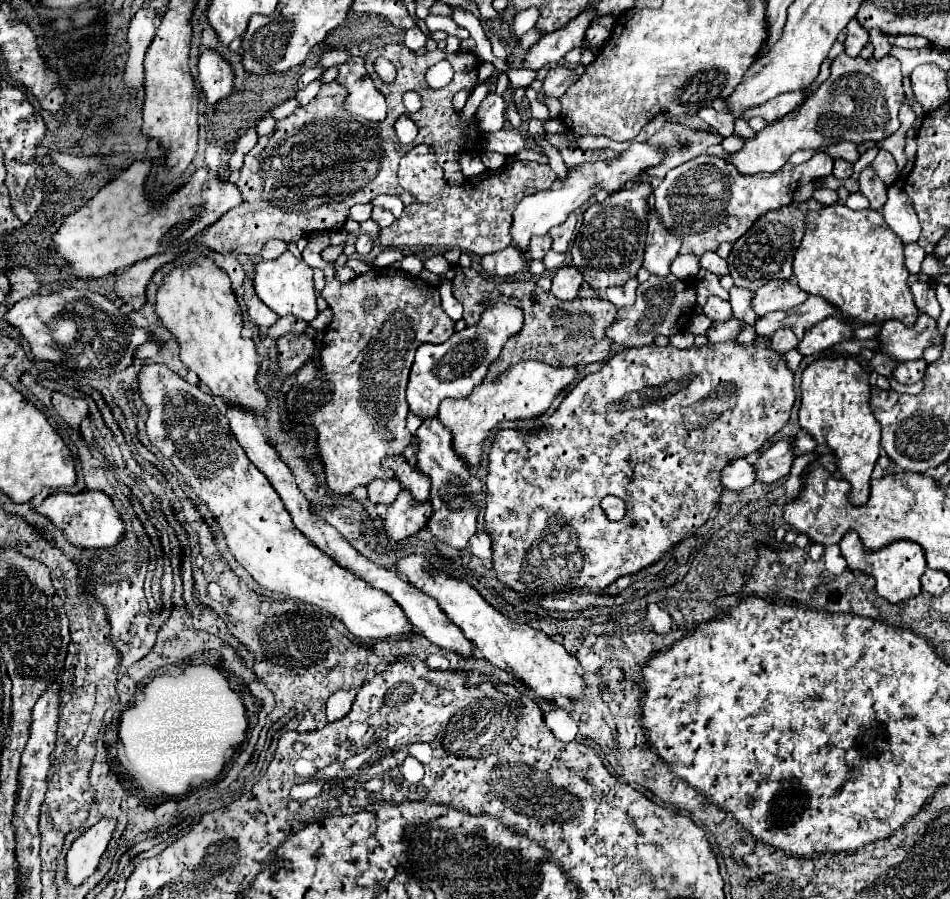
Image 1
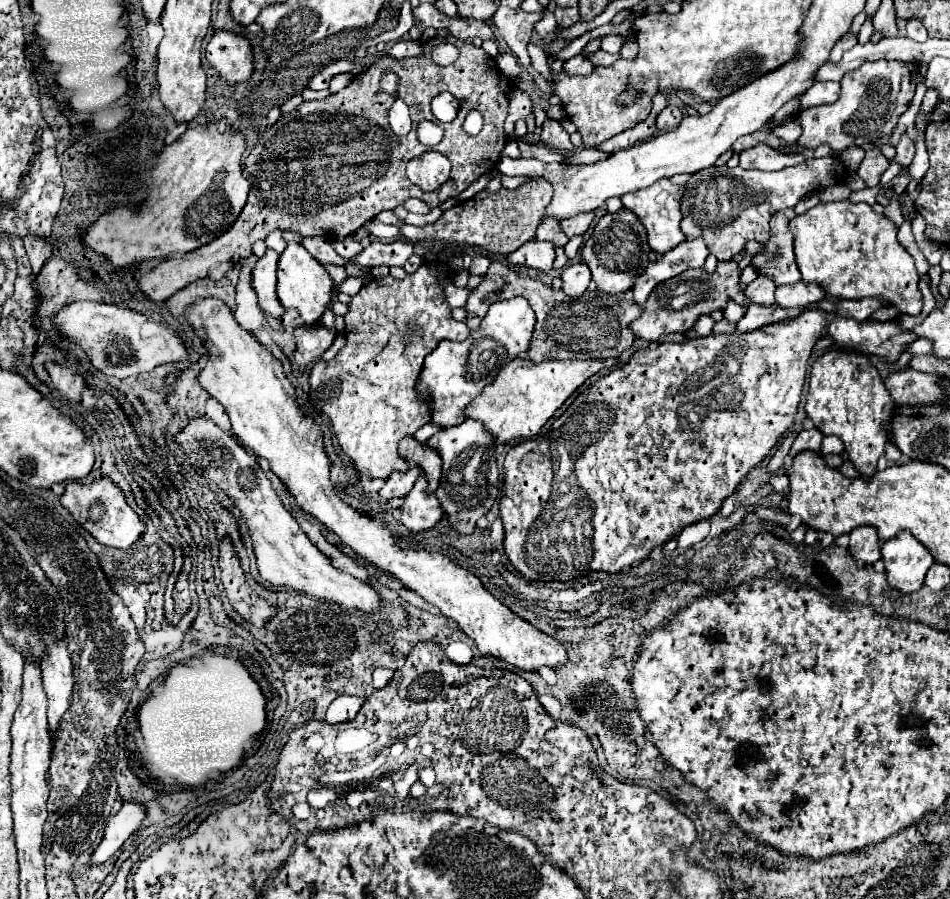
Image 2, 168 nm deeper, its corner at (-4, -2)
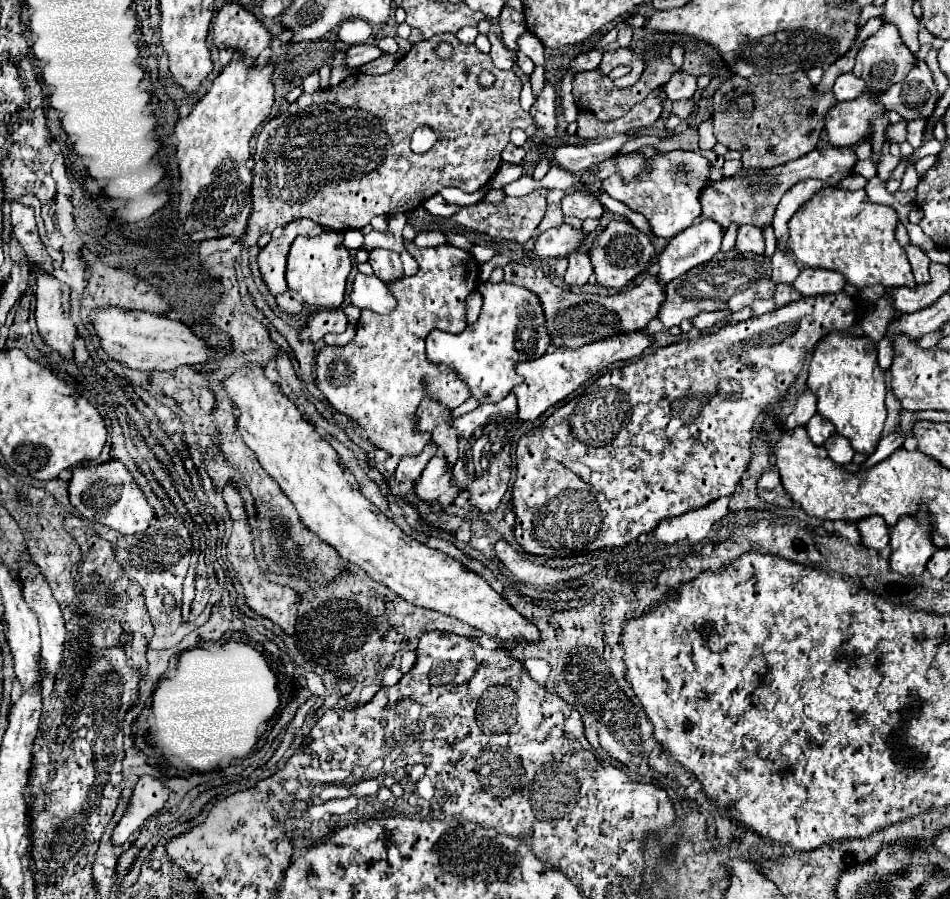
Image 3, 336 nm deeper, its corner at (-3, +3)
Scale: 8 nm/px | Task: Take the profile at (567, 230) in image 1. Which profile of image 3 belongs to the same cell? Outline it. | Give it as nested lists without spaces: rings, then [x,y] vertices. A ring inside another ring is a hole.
[[[578,187],[576,193],[568,193],[562,199],[562,213],[566,217],[578,217],[578,219],[600,219],[604,209],[600,201],[594,197],[592,191]]]

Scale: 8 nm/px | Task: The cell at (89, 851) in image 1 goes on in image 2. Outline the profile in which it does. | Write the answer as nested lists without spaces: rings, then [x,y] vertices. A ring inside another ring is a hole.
[[[125,802],[123,808],[115,816],[111,816],[105,828],[105,836],[97,846],[97,850],[93,852],[91,862],[103,864],[105,860],[109,860],[127,842],[127,838],[141,826],[145,814],[147,814],[147,808],[143,804]]]

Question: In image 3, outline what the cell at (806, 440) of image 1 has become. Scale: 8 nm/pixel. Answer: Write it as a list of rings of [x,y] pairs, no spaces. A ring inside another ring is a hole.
[[[834,433],[826,443],[824,443],[824,449],[828,451],[830,459],[836,461],[838,465],[846,465],[852,461],[852,455],[854,455],[854,449],[850,447],[850,441],[838,433]]]

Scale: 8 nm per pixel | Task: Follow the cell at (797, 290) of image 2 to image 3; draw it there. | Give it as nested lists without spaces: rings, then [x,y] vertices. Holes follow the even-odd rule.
[[[802,269],[792,287],[802,295],[802,297],[814,297],[814,295],[828,295],[828,293],[838,293],[844,287],[842,275],[836,271],[822,271],[822,269]]]

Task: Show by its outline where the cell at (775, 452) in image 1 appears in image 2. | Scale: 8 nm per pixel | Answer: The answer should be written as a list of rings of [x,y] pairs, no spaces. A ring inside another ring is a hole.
[[[811,428],[811,430],[801,430],[793,442],[793,448],[789,452],[789,458],[795,458],[799,452],[803,450],[813,450],[813,452],[819,452],[821,448],[821,440],[825,436],[817,430],[817,428]]]

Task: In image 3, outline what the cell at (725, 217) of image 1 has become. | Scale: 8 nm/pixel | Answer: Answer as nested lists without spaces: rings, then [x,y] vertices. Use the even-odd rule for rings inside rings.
[[[822,147],[814,149],[800,159],[788,161],[778,167],[770,169],[740,169],[732,177],[722,177],[718,181],[708,181],[706,187],[700,191],[700,203],[702,203],[702,219],[716,221],[724,231],[730,227],[730,223],[740,225],[754,225],[760,229],[766,229],[772,223],[774,211],[782,195],[804,179],[820,179],[824,185],[836,185],[842,177],[852,173],[852,167],[856,163],[856,153],[852,147]]]

